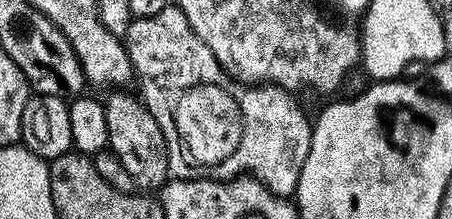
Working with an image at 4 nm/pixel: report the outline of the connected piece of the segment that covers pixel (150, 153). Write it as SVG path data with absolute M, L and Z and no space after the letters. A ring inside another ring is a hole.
M116 90L112 97L104 100L108 130L108 148L122 158L122 166L126 166L130 178L134 178L136 188L140 190L159 190L168 183L170 161L166 138L162 134L162 126L158 126L156 112L148 109L142 101L134 96L127 96L127 91Z

